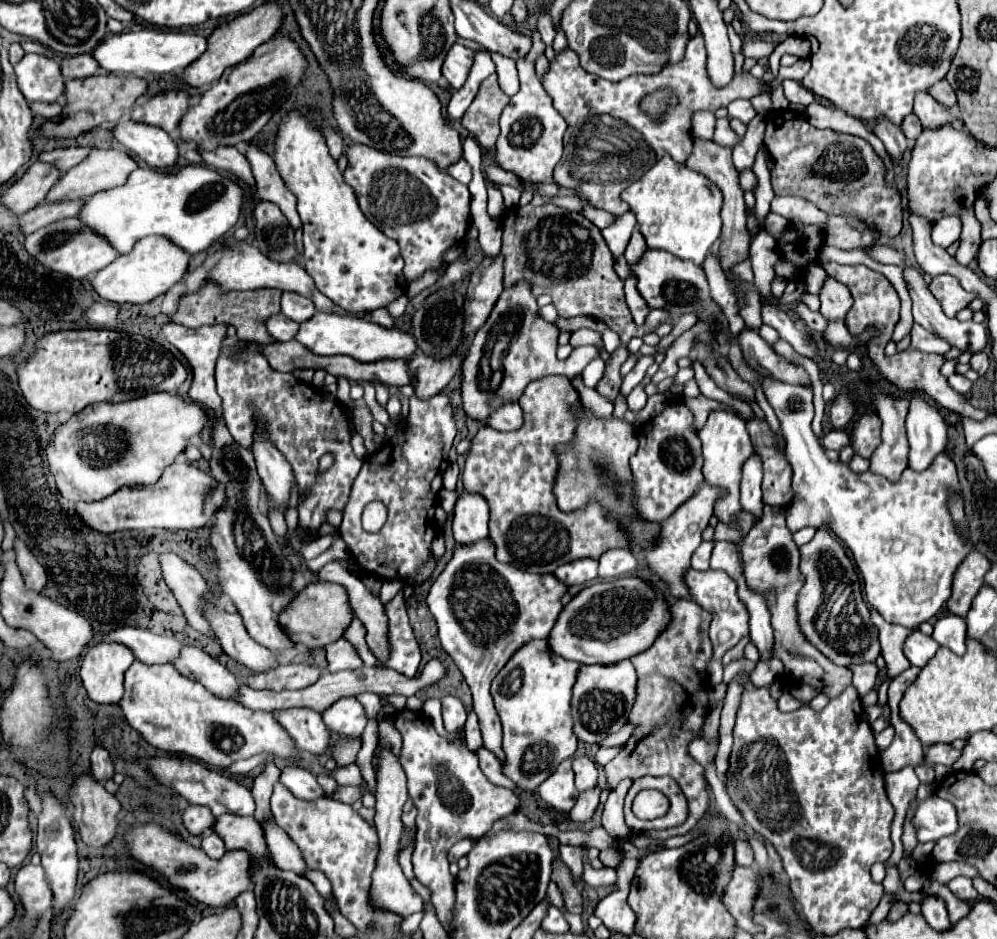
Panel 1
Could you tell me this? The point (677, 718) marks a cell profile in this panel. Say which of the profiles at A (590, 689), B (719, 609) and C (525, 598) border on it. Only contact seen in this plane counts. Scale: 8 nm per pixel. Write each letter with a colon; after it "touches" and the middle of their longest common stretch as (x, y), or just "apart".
A: touches (635, 688)
B: touches (708, 637)
C: apart

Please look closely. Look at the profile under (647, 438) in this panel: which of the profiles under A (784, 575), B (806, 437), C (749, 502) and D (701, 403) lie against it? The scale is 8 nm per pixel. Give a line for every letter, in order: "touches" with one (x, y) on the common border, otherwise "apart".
A: apart
B: apart
C: apart
D: touches (691, 411)

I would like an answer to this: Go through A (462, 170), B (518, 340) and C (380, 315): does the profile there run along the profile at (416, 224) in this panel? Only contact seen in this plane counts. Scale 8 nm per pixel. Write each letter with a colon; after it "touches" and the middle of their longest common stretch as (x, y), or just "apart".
A: touches (456, 179)
B: apart
C: apart

